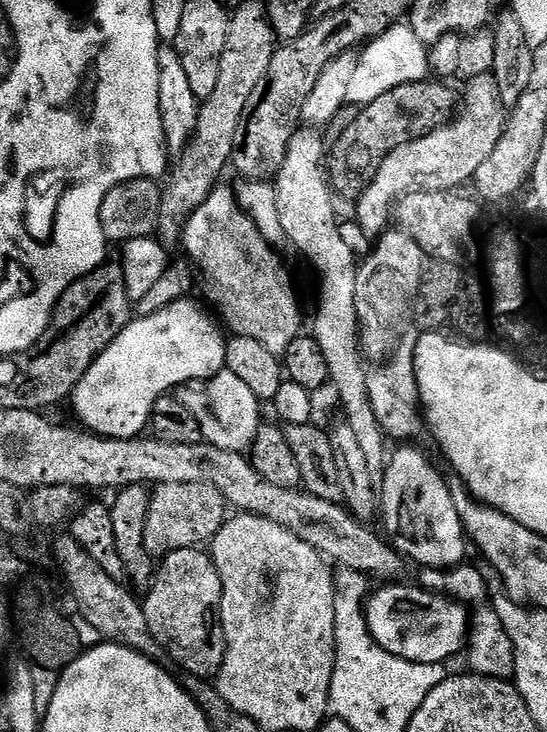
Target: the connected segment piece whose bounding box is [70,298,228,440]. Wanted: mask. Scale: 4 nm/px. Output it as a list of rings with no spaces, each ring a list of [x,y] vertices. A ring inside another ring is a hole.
[[[185,298],[166,306],[166,310],[158,310],[158,314],[133,319],[72,391],[70,405],[79,423],[98,436],[137,439],[143,433],[140,431],[149,427],[154,402],[161,396],[225,371],[226,336],[221,325],[209,316],[192,298]]]

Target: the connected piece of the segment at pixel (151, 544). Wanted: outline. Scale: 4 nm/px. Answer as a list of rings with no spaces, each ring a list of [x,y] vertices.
[[[157,484],[151,498],[146,522],[146,550],[154,558],[166,557],[172,550],[197,547],[196,536],[201,536],[204,542],[211,541],[230,512],[223,494],[209,484]]]

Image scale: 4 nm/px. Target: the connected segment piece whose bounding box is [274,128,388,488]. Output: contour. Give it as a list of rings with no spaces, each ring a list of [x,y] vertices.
[[[302,128],[292,136],[286,159],[274,178],[275,206],[285,239],[310,259],[321,277],[318,308],[314,312],[310,332],[325,355],[329,385],[344,406],[345,421],[363,449],[370,480],[378,488],[385,481],[388,442],[370,402],[370,378],[366,376],[358,339],[359,322],[355,308],[358,258],[343,243],[338,230],[340,220],[336,218],[334,193],[325,166],[326,149],[321,135],[313,132],[313,129]]]

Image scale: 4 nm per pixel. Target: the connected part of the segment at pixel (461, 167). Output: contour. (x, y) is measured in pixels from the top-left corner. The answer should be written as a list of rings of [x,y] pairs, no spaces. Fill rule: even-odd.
[[[495,75],[478,76],[467,81],[463,88],[465,98],[480,104],[480,108],[466,113],[461,120],[453,119],[422,138],[398,146],[398,150],[384,159],[376,177],[355,201],[354,219],[371,238],[379,237],[389,227],[388,215],[391,212],[393,215],[400,201],[411,192],[450,192],[459,189],[459,184],[467,180],[469,183],[475,177],[478,166],[486,162],[498,144],[498,138],[504,133],[506,109],[500,101]]]

